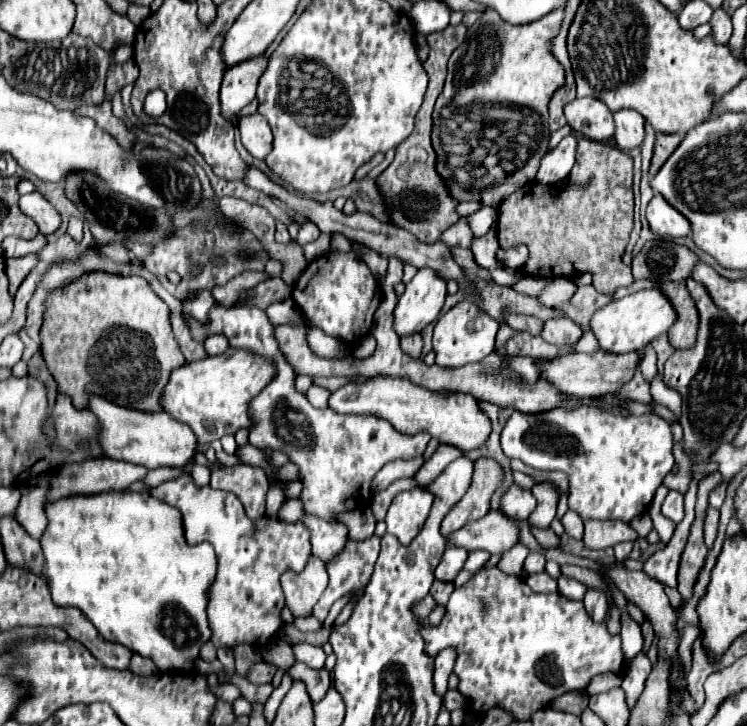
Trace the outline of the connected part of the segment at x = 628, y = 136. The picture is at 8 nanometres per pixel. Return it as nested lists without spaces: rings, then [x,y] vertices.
[[[618,110],[614,112],[614,122],[616,122],[614,140],[618,148],[632,150],[644,142],[646,120],[642,118],[642,114],[638,114],[636,110]]]

